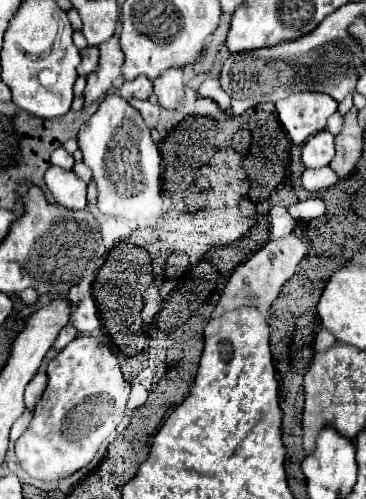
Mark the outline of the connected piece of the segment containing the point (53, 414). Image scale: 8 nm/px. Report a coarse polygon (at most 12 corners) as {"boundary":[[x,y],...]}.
{"boundary":[[76,337],[16,439],[20,467],[58,481],[132,425],[112,349]]}

